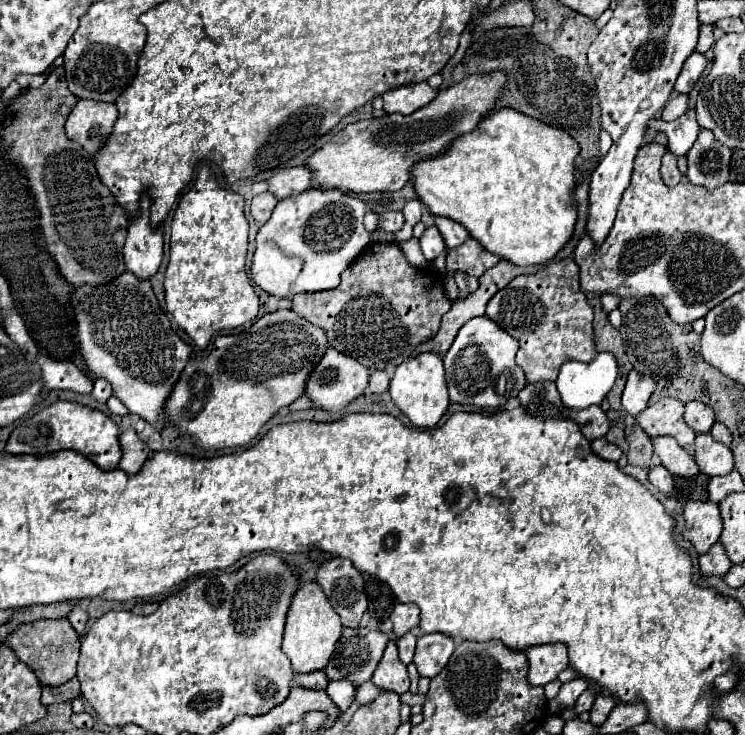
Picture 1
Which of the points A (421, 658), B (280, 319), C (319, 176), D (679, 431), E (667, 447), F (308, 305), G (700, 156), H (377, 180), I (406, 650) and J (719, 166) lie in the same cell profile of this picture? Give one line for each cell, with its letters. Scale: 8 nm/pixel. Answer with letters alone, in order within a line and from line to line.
A
B
C H
D
E
F
G J
I

